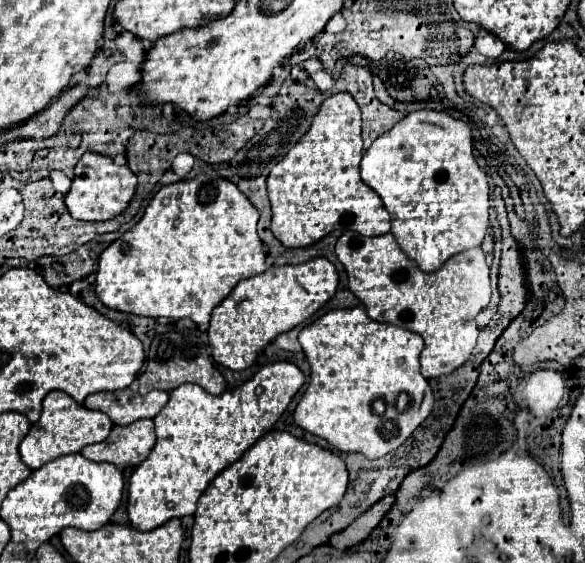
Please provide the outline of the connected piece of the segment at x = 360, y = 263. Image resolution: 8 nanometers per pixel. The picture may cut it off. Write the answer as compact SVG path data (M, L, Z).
M344 232L336 242L336 256L348 272L350 290L362 300L376 322L406 328L424 338L420 371L424 378L436 378L462 366L476 346L476 314L490 302L488 264L480 248L454 254L436 272L422 272L404 256L392 234L366 238L358 232Z

